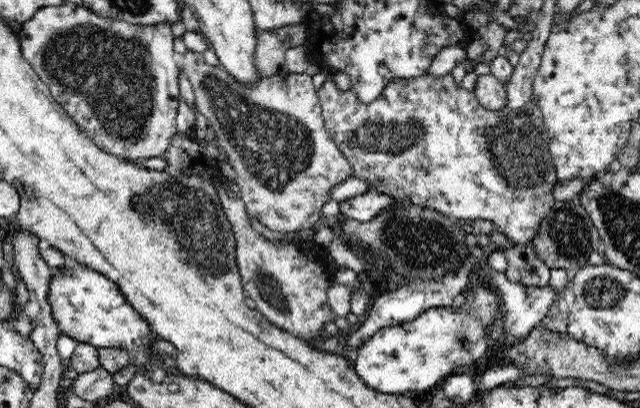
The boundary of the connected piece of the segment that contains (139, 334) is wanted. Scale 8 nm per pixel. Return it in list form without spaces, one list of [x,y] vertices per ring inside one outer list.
[[[73,263],[68,267],[62,267],[52,275],[48,290],[48,302],[50,303],[54,320],[62,333],[70,335],[70,338],[78,342],[88,343],[96,348],[126,347],[130,362],[137,367],[143,367],[145,362],[152,359],[152,351],[151,348],[148,348],[148,344],[152,343],[151,340],[155,337],[162,338],[151,330],[147,321],[132,308],[131,304],[128,304],[124,295],[119,291],[118,285],[107,276],[90,269],[86,265]]]

